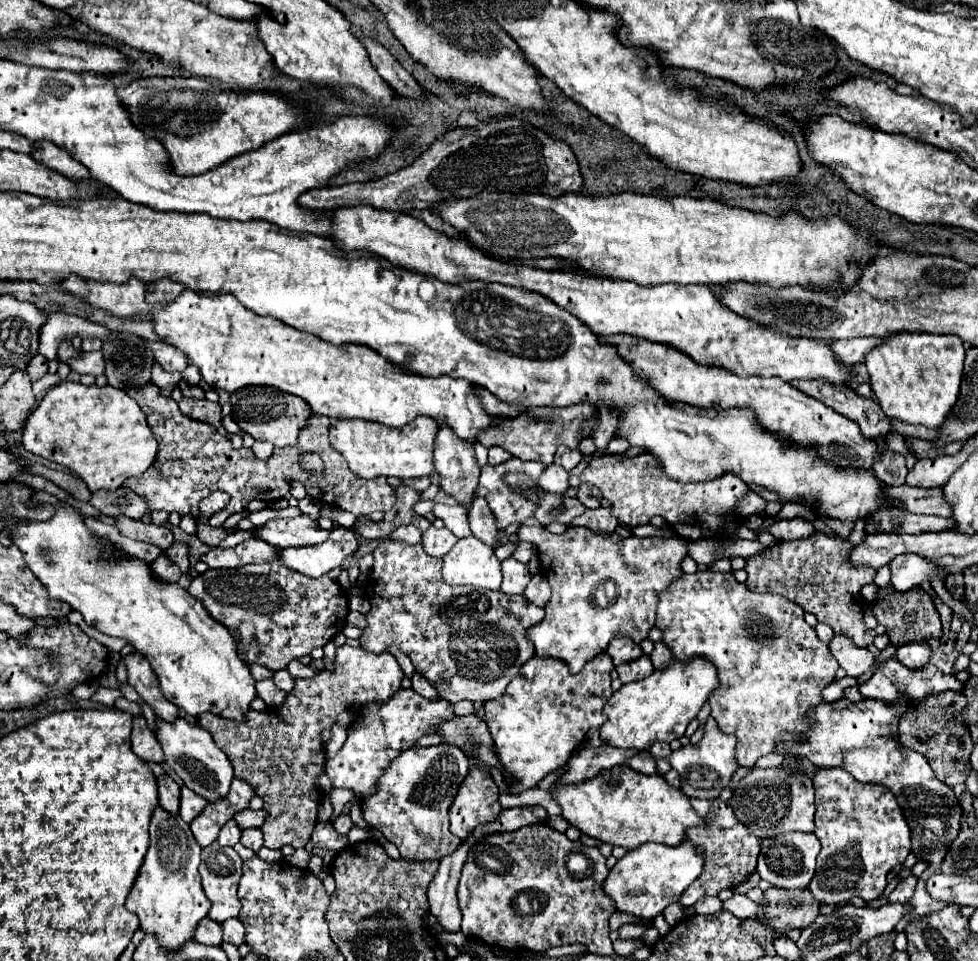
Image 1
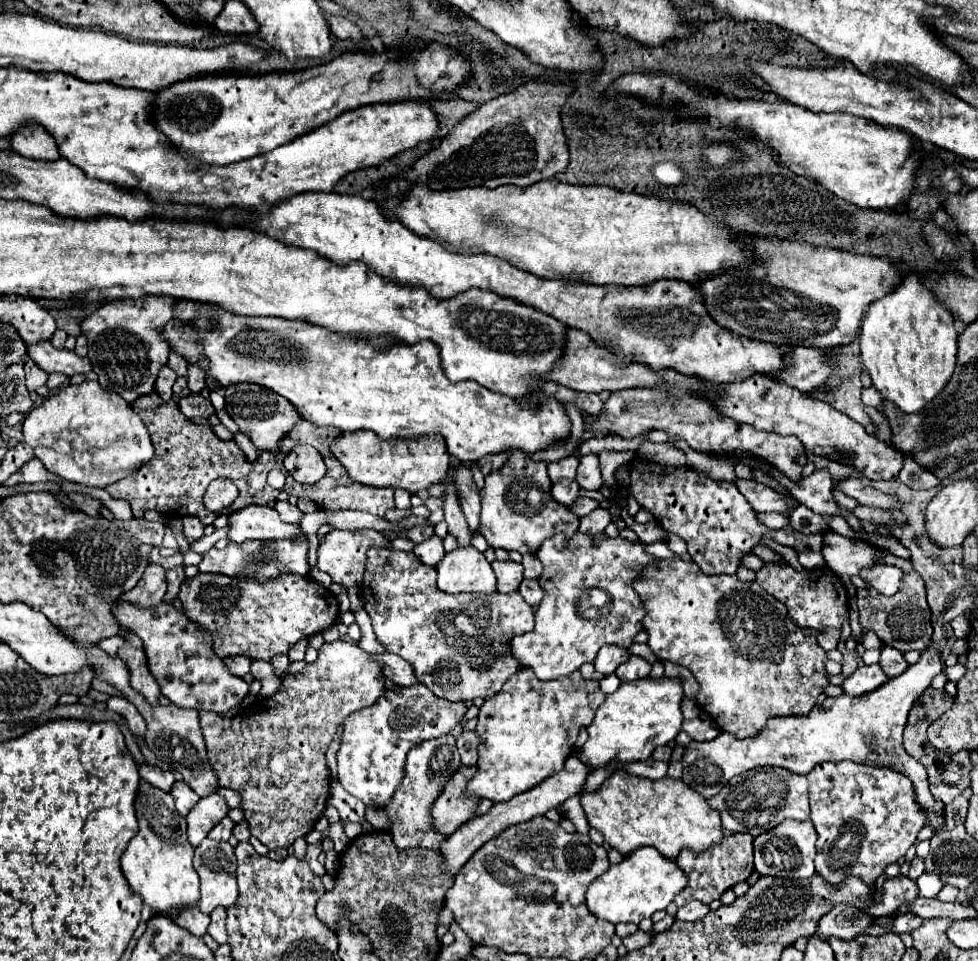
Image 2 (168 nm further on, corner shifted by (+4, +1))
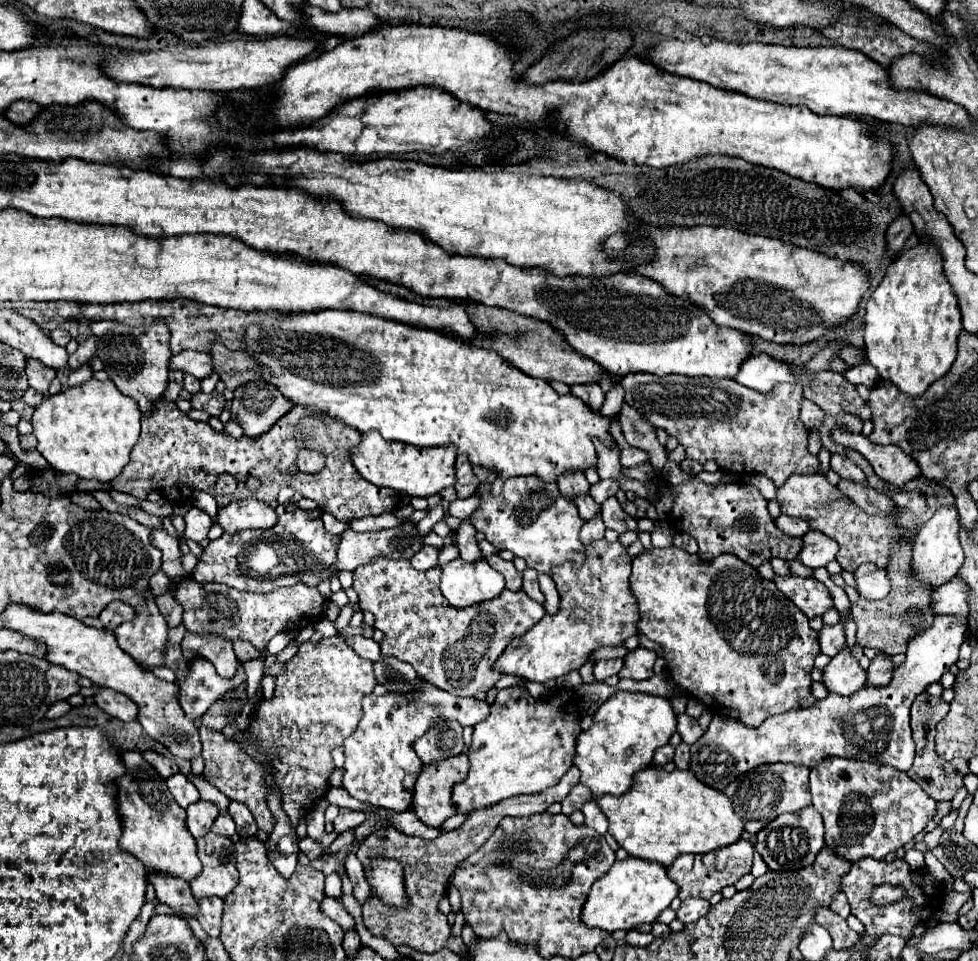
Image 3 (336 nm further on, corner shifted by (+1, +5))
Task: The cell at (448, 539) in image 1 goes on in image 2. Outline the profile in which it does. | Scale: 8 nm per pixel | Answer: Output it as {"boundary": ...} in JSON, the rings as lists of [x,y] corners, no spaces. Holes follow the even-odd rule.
{"boundary":[[[433,535],[433,537],[429,537],[427,541],[415,545],[413,553],[417,555],[417,559],[421,559],[423,565],[435,567],[435,565],[443,559],[443,555],[445,555],[445,551],[443,551],[443,541],[441,541],[437,535]]]}

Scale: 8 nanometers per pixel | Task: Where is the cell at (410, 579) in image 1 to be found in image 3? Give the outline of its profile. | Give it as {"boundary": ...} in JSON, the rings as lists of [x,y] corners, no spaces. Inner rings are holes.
{"boundary":[[[374,557],[354,571],[352,587],[360,597],[360,607],[374,613],[374,627],[384,633],[380,643],[384,655],[410,663],[424,681],[452,695],[472,697],[478,691],[486,693],[502,679],[492,669],[494,661],[514,637],[532,629],[546,611],[524,591],[508,589],[496,599],[456,609],[446,603],[438,583],[440,567],[416,571],[408,559]]]}

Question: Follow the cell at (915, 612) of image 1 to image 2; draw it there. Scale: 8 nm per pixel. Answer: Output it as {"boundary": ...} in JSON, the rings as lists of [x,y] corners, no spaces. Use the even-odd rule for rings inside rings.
{"boundary":[[[907,575],[901,589],[893,597],[883,597],[874,589],[867,587],[856,593],[859,608],[859,625],[863,631],[871,631],[881,639],[881,643],[907,653],[913,649],[925,649],[931,645],[931,611],[925,599],[925,585],[919,577]]]}

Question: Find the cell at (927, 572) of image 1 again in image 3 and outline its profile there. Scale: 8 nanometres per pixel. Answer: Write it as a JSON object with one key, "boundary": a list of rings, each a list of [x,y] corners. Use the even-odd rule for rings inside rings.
{"boundary":[[[864,563],[854,571],[856,591],[866,599],[882,599],[890,593],[890,579],[886,569],[878,569],[874,563]]]}

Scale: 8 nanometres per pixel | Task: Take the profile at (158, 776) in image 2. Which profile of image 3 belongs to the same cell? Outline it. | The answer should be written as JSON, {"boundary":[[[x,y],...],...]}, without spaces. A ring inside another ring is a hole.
{"boundary":[[[144,751],[142,755],[144,755],[144,759],[158,771],[158,775],[160,775],[162,779],[168,779],[168,775],[178,773],[178,765],[176,765],[176,761],[168,759],[168,757],[162,757],[162,755],[154,753],[154,751]]]}

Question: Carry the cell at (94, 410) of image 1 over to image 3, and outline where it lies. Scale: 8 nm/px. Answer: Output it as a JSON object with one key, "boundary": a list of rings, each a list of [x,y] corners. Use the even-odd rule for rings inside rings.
{"boundary":[[[90,379],[44,399],[32,415],[32,427],[32,435],[38,439],[36,449],[56,471],[108,483],[124,469],[132,447],[138,443],[140,409],[110,379]]]}

